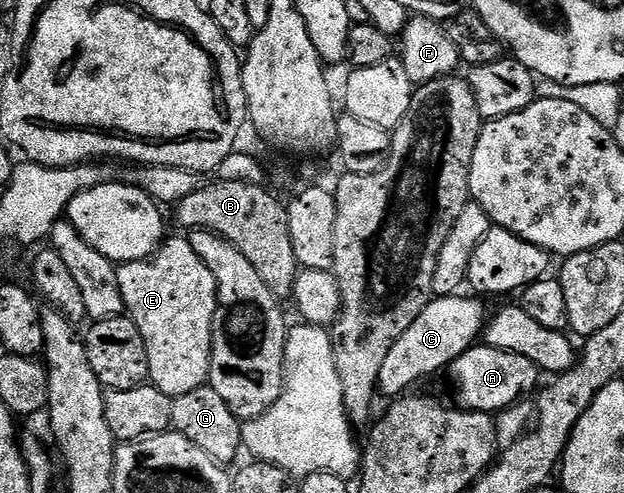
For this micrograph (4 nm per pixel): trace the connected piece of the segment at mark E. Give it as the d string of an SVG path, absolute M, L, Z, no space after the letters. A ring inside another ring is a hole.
M186 237L170 238L150 258L122 263L117 269L117 284L121 284L123 309L145 340L150 385L176 398L193 392L211 377L211 325L217 308L217 284Z

